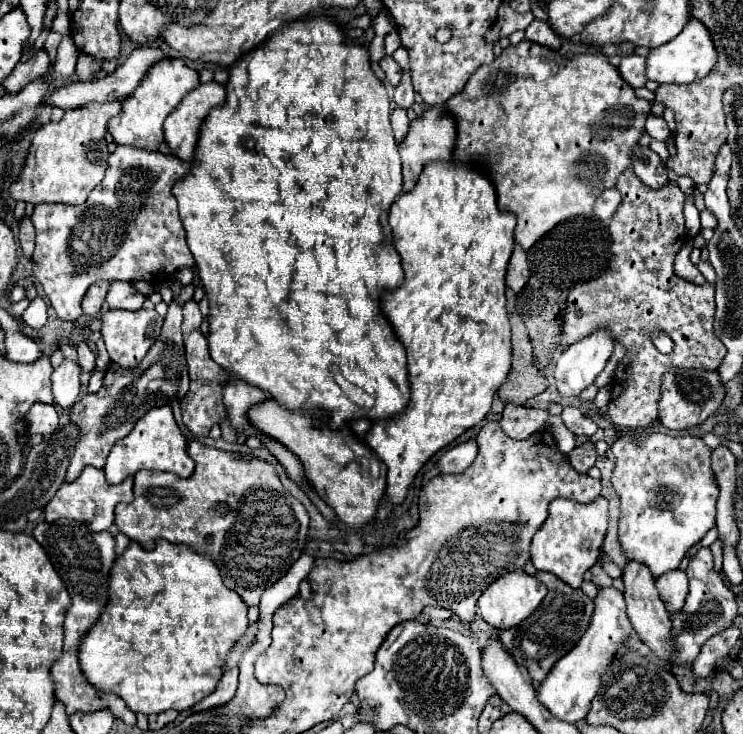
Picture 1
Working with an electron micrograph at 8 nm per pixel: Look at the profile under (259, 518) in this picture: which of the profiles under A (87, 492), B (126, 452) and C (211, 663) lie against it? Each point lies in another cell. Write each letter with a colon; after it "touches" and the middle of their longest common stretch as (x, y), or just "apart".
A: touches (115, 508)
B: touches (171, 472)
C: touches (196, 552)

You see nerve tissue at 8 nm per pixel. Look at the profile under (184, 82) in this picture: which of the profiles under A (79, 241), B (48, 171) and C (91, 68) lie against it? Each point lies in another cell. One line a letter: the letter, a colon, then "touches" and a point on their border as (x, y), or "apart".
A: touches (138, 147)
B: touches (114, 115)
C: apart

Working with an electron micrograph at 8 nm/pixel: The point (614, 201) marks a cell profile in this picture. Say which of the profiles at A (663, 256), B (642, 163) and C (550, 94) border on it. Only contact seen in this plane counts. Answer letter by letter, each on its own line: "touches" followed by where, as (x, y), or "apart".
A: touches (619, 204)
B: apart
C: touches (597, 198)

